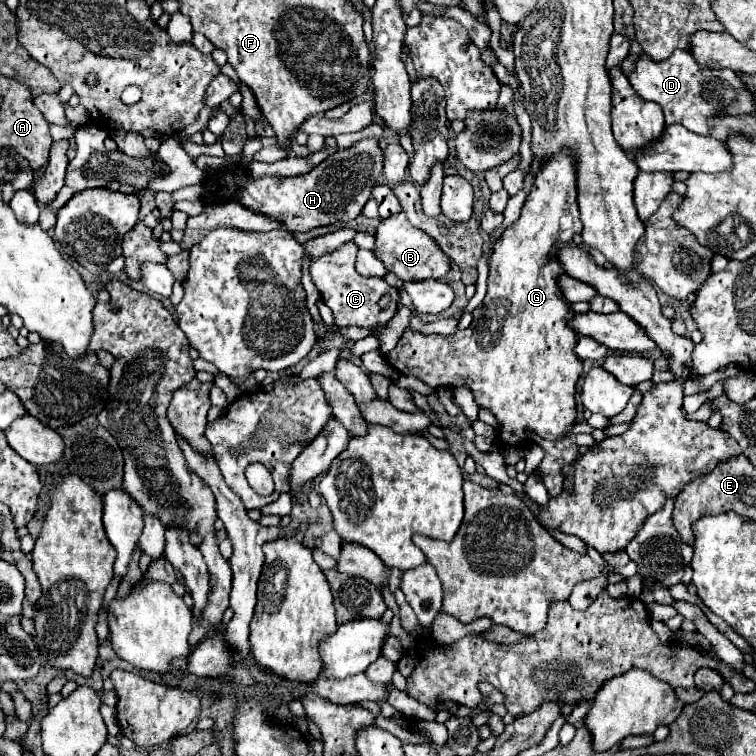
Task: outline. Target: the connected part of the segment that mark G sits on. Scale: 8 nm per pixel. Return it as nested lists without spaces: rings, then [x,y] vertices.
[[[560,152],[558,156],[550,158],[546,162],[546,166],[538,172],[536,180],[534,180],[534,186],[524,202],[524,208],[522,208],[522,214],[520,218],[498,238],[498,242],[494,244],[494,252],[490,256],[490,276],[488,276],[488,292],[486,292],[486,298],[482,302],[480,308],[474,310],[474,320],[472,324],[466,328],[466,330],[460,330],[456,334],[450,334],[450,336],[440,336],[440,334],[418,334],[418,332],[404,332],[404,336],[400,338],[400,342],[396,344],[396,348],[386,356],[386,360],[390,362],[390,366],[394,366],[400,374],[408,376],[416,376],[420,378],[422,382],[430,384],[432,388],[438,388],[438,386],[468,386],[474,394],[474,400],[480,408],[488,408],[496,420],[498,420],[498,440],[502,442],[502,446],[506,448],[518,448],[518,446],[524,446],[524,444],[530,444],[532,442],[532,434],[538,434],[546,440],[558,440],[558,438],[564,438],[568,434],[568,430],[574,426],[574,420],[576,420],[576,404],[574,404],[574,394],[576,394],[576,382],[582,374],[582,362],[578,360],[578,356],[574,354],[574,346],[576,346],[576,340],[578,340],[578,334],[568,326],[568,320],[574,316],[574,312],[570,310],[570,304],[562,298],[562,292],[556,284],[558,276],[564,274],[560,264],[556,262],[556,250],[558,246],[566,244],[568,240],[572,240],[574,232],[580,232],[582,230],[582,222],[580,222],[580,216],[578,216],[578,202],[576,202],[576,166],[574,166],[574,156],[570,152]]]

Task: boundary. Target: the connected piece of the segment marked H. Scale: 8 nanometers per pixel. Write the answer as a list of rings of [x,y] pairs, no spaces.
[[[366,138],[356,142],[352,148],[336,150],[308,174],[290,178],[262,176],[252,180],[246,168],[230,166],[226,170],[218,170],[212,176],[206,174],[202,186],[206,204],[236,200],[252,212],[278,220],[290,232],[308,232],[312,228],[354,220],[368,202],[372,186],[376,186],[380,180],[382,180],[382,150],[376,138]]]

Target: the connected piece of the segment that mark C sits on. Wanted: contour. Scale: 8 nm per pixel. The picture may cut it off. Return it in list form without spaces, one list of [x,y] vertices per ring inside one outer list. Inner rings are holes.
[[[348,242],[336,252],[330,252],[320,258],[312,258],[310,262],[310,276],[316,284],[318,292],[322,294],[324,304],[334,312],[336,326],[360,326],[360,328],[374,328],[376,324],[386,324],[394,314],[398,306],[398,290],[388,286],[382,278],[364,278],[354,270],[358,246],[354,242]],[[390,296],[390,304],[386,310],[380,308],[380,298]]]

